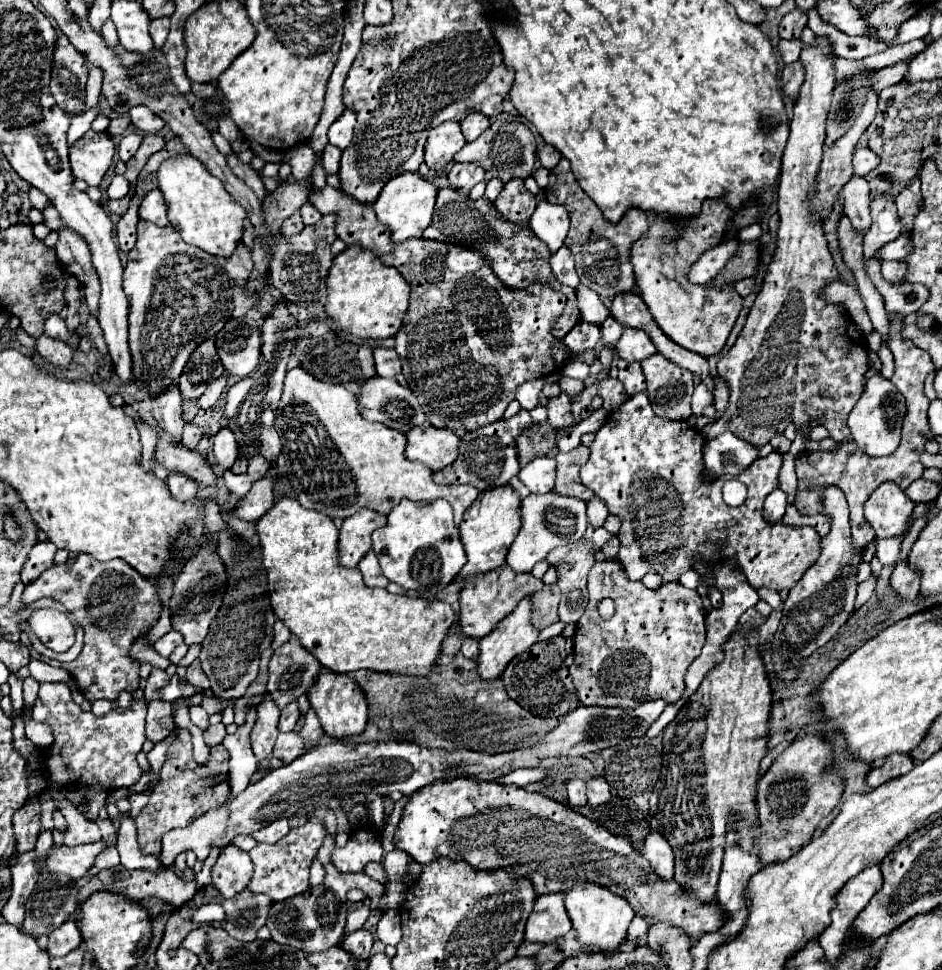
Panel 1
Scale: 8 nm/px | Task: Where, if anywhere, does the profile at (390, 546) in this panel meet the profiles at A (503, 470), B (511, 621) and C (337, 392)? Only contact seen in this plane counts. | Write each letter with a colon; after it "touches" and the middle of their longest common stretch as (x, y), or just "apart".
A: apart
B: apart
C: touches (427, 501)

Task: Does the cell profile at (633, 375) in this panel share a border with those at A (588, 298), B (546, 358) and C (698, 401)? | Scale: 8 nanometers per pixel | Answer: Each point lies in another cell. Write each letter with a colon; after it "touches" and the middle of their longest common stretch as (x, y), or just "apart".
A: apart
B: apart
C: apart

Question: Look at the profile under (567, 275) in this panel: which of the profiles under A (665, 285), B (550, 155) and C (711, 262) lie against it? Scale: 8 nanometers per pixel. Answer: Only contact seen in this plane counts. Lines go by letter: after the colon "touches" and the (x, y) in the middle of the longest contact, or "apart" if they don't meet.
A: apart
B: apart
C: apart

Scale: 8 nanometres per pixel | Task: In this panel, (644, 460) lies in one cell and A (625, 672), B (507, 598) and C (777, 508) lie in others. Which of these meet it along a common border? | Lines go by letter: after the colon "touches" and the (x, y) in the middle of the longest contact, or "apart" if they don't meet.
A: touches (622, 566)
B: apart
C: touches (763, 509)

